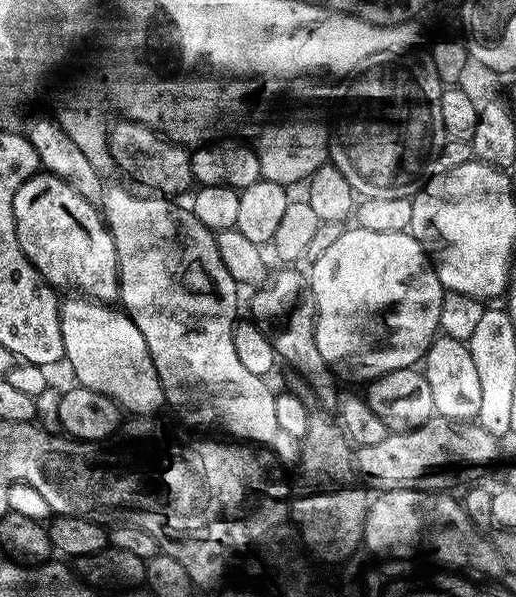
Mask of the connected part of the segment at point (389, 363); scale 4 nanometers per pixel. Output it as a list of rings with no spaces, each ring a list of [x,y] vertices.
[[[354,226],[352,229],[346,229],[339,237],[339,241],[335,241],[335,245],[327,248],[327,253],[323,253],[323,257],[312,260],[311,266],[313,266],[313,272],[309,271],[307,276],[310,289],[314,293],[315,309],[317,310],[317,315],[314,317],[315,342],[319,347],[320,356],[338,376],[346,375],[349,379],[372,381],[387,373],[395,373],[395,369],[417,367],[422,362],[425,350],[433,344],[439,334],[440,306],[443,305],[446,290],[442,287],[428,255],[419,245],[419,241],[415,241],[412,233],[409,231],[375,233],[371,229]]]

